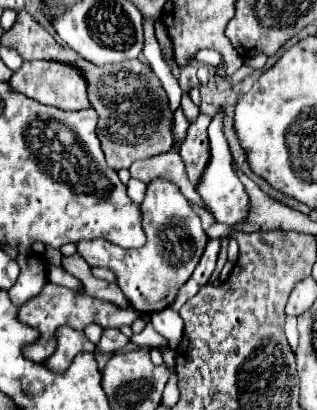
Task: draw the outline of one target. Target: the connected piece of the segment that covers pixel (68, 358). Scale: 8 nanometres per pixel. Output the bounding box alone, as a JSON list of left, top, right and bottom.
[44,326,96,371]

